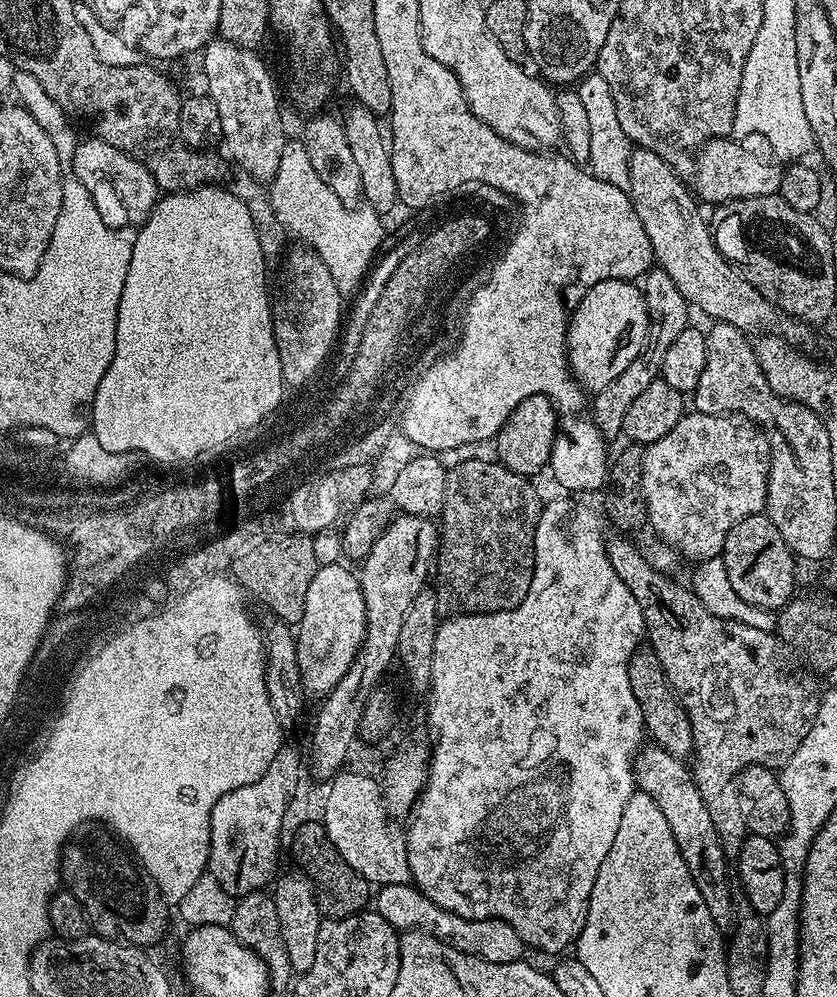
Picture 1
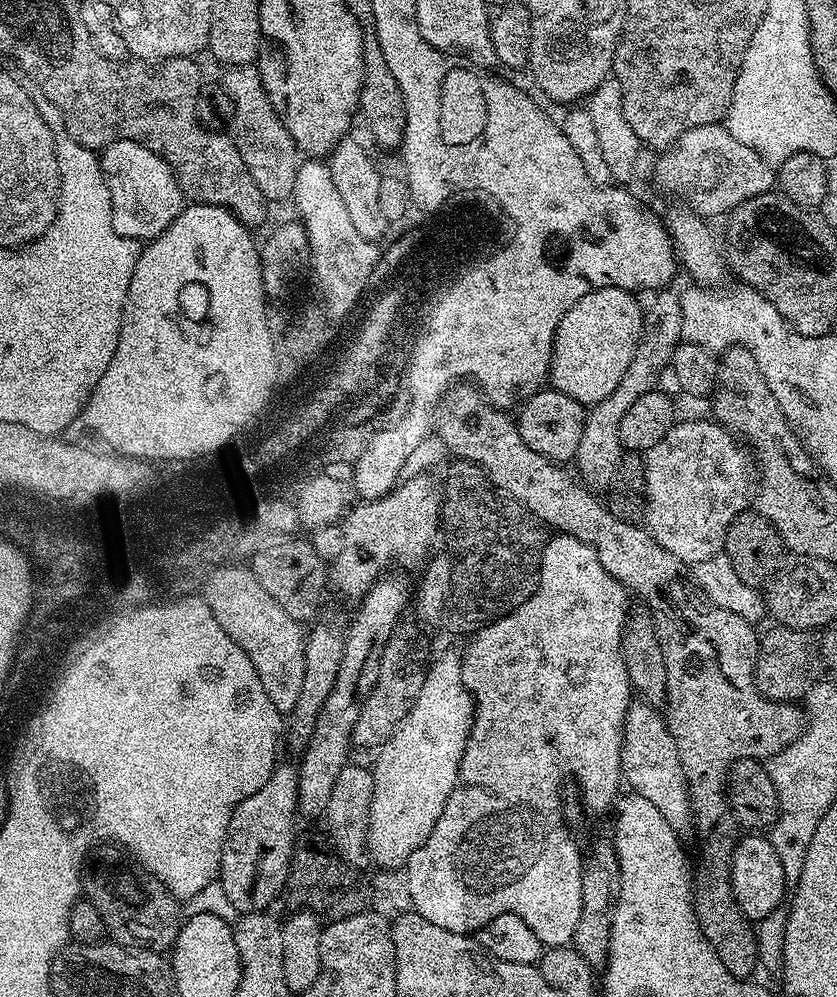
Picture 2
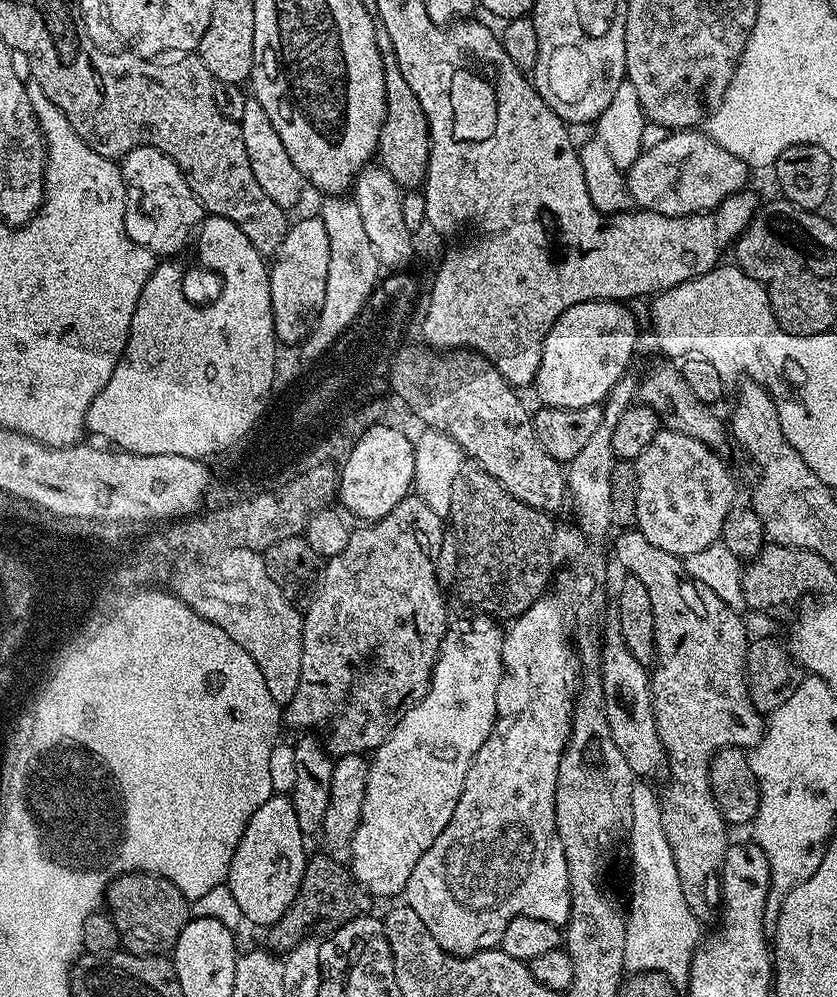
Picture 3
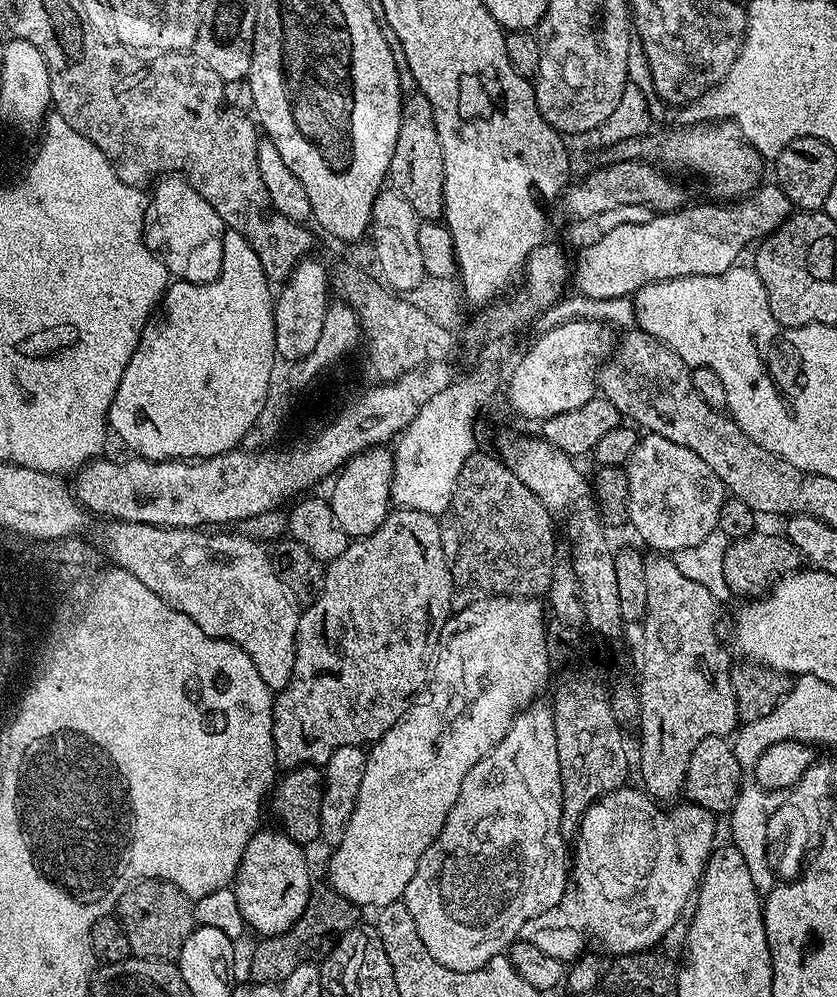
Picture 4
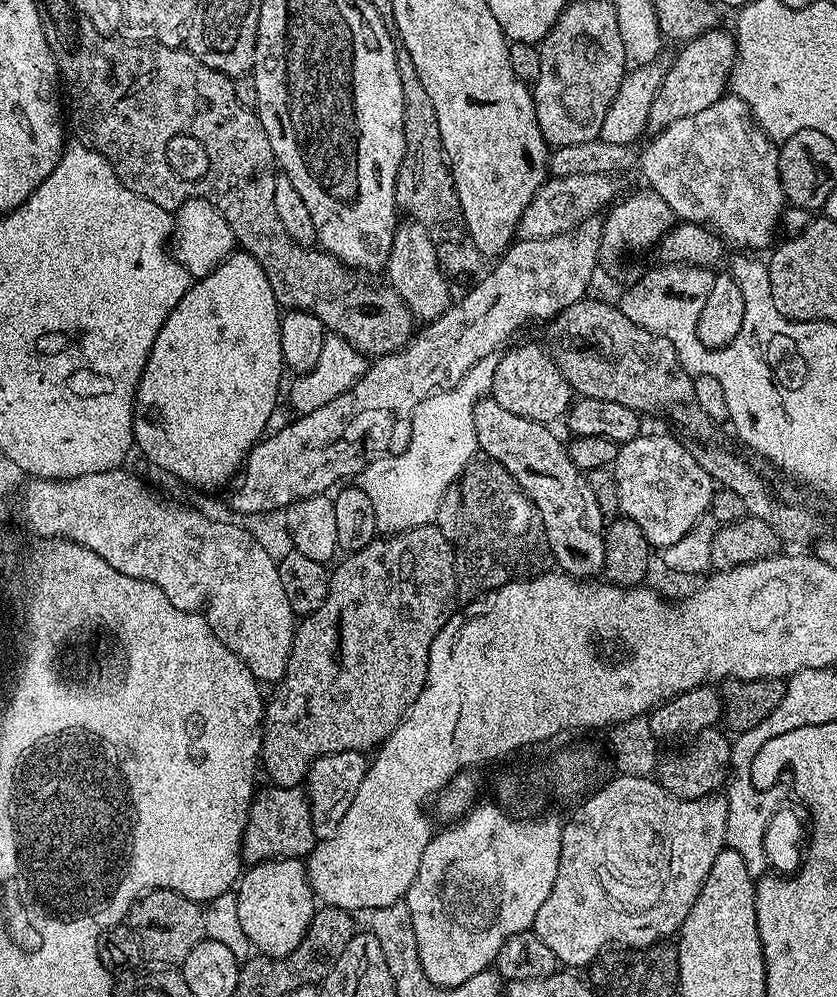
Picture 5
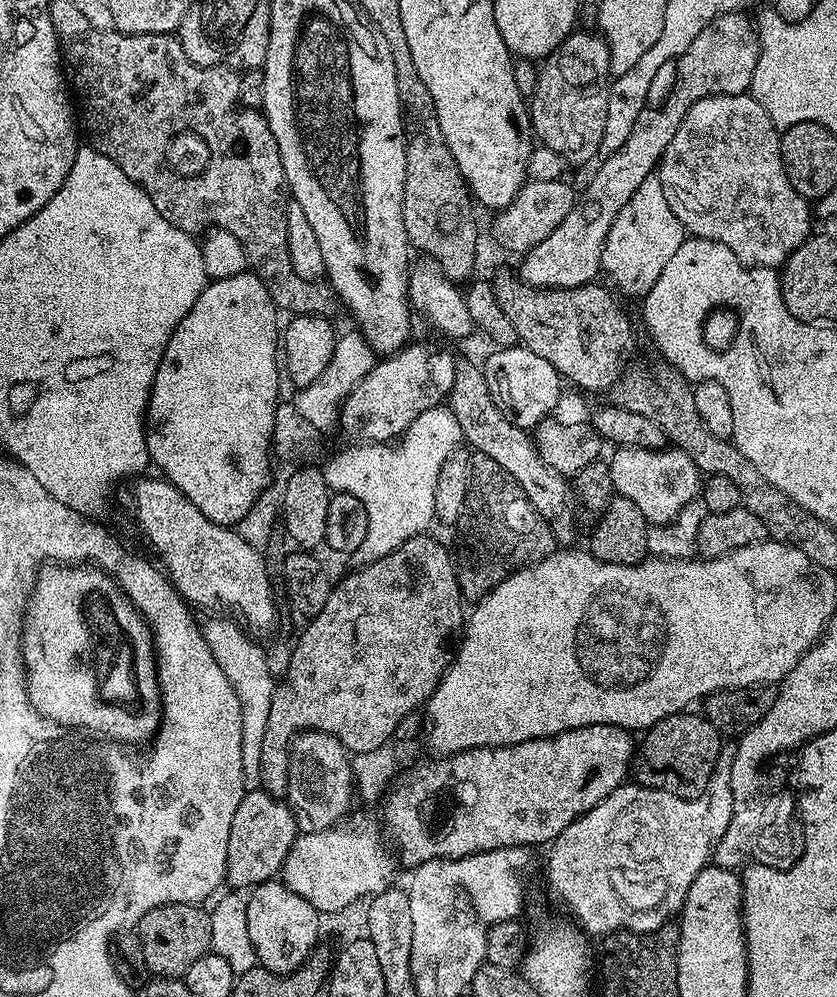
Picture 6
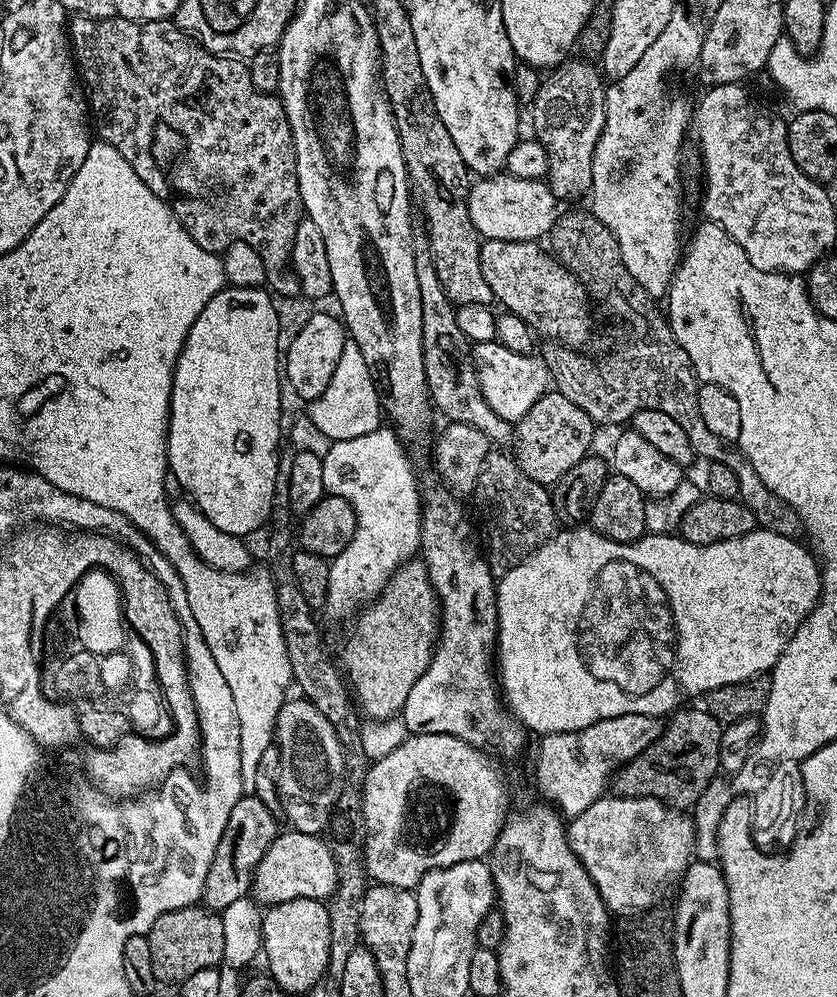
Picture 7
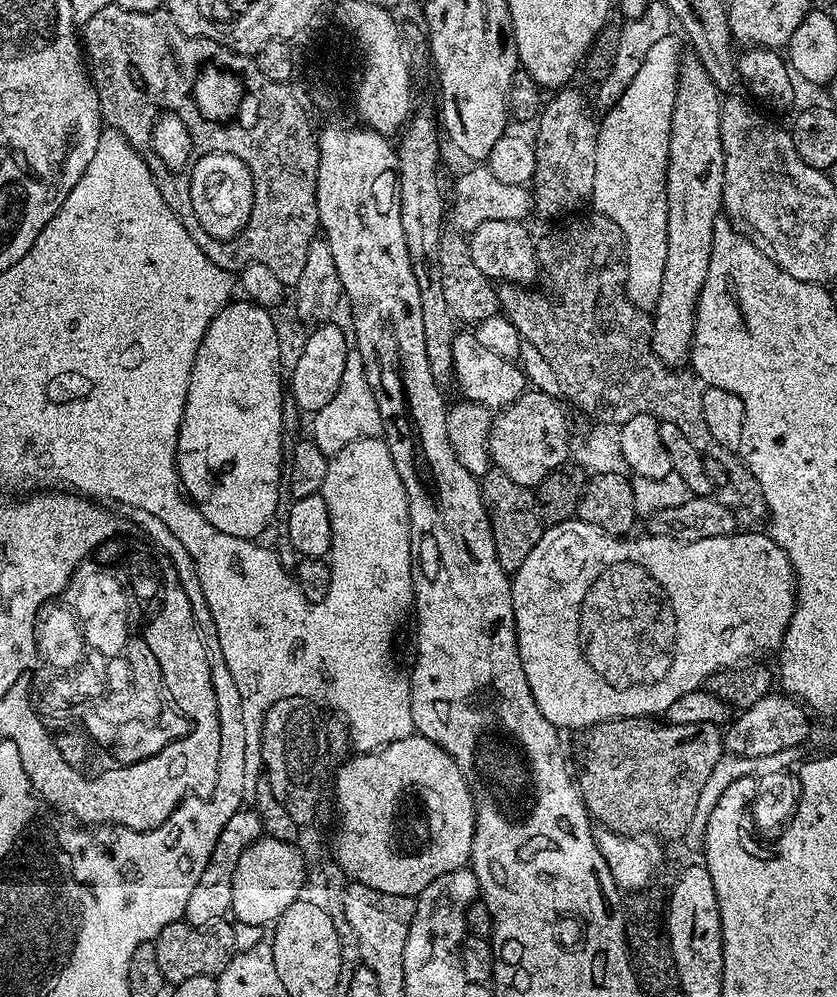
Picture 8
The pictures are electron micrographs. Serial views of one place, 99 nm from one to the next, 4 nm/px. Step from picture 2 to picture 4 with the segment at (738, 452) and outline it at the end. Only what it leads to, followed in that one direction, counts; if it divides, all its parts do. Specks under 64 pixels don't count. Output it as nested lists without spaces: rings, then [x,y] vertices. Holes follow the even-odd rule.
[[[644,434],[630,454],[626,471],[630,482],[628,524],[652,550],[660,554],[686,550],[717,528],[726,489],[718,474],[694,450],[678,446],[670,438]]]

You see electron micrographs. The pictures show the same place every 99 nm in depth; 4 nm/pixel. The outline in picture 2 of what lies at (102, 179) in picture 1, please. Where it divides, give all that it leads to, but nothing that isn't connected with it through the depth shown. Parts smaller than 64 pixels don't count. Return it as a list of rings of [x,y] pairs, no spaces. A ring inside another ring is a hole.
[[[119,140],[106,146],[99,153],[100,169],[104,172],[104,185],[108,187],[108,200],[112,203],[112,225],[119,236],[131,240],[147,242],[160,236],[178,218],[178,214],[186,207],[184,191],[178,186],[172,168],[154,150],[142,147],[138,142]]]

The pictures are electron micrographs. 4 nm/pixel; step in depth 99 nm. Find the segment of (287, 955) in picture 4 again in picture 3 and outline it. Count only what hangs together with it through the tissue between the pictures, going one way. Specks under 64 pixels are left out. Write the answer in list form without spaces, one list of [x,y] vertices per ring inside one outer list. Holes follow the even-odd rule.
[[[323,854],[313,855],[304,867],[302,882],[290,910],[278,918],[268,929],[267,947],[276,954],[287,954],[298,942],[309,939],[323,926],[324,920],[343,922],[373,911],[374,898],[363,886],[357,884],[345,865],[334,862]]]

